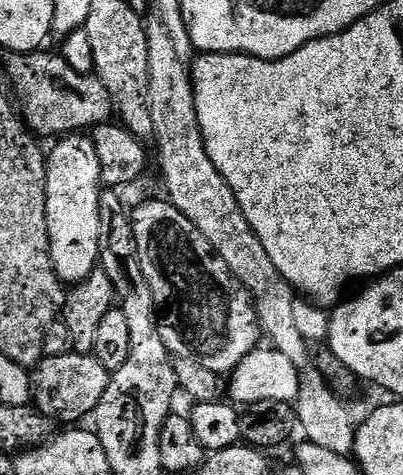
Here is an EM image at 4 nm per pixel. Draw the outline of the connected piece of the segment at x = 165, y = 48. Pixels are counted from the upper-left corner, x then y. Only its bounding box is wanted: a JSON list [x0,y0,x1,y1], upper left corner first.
[147,19,357,456]

